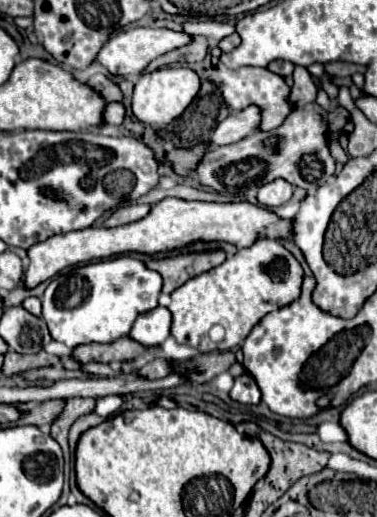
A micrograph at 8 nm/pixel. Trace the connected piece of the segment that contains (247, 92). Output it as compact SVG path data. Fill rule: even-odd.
M220 65L218 69L206 69L204 71L204 77L208 77L210 81L214 81L220 91L222 91L222 97L226 101L226 105L232 109L232 111L240 111L244 107L248 107L250 103L256 103L260 109L262 109L262 123L260 123L260 131L270 131L270 129L276 129L278 125L282 125L284 117L290 113L290 105L288 105L288 93L290 93L290 87L284 83L284 79L268 69L258 69L258 67L252 67L252 69L228 69L224 65Z

